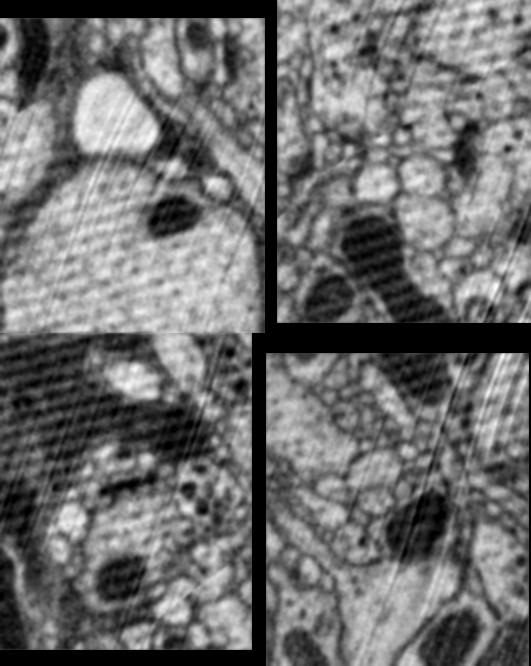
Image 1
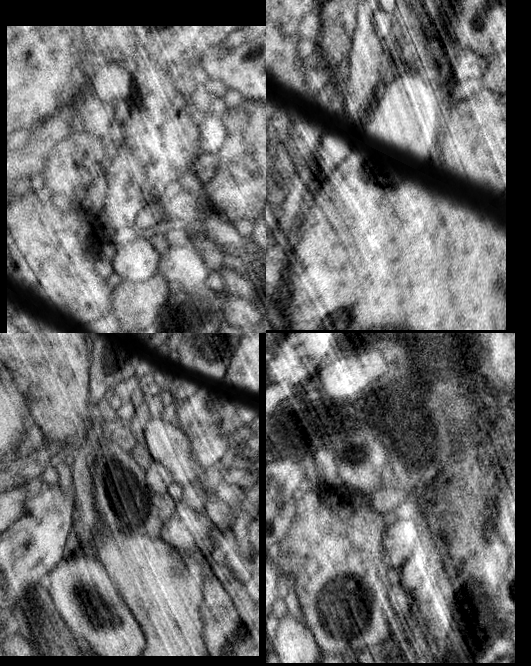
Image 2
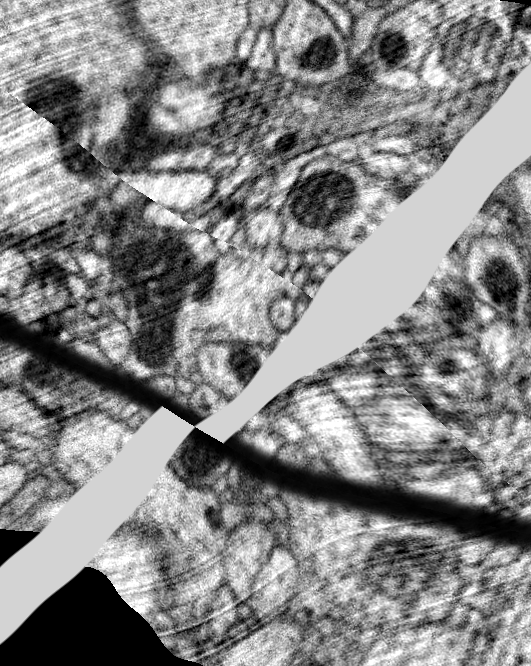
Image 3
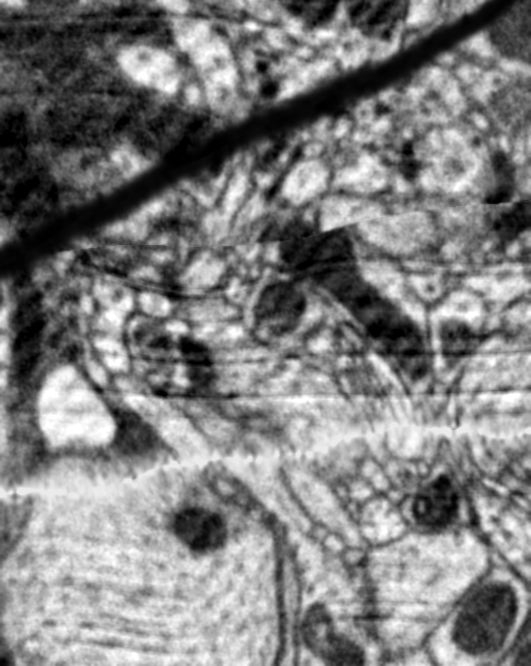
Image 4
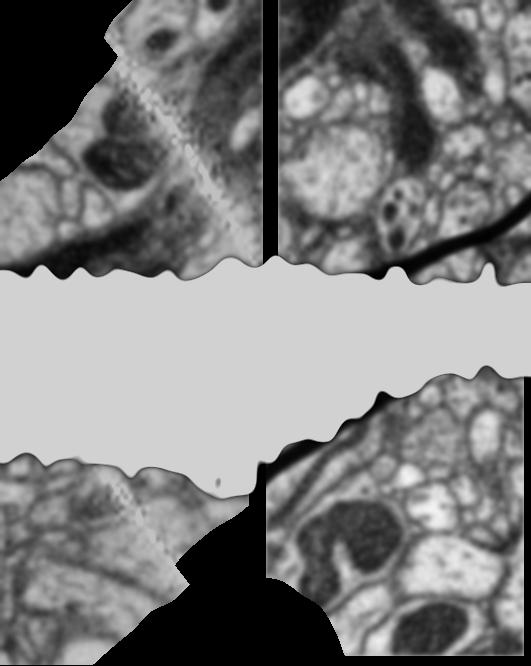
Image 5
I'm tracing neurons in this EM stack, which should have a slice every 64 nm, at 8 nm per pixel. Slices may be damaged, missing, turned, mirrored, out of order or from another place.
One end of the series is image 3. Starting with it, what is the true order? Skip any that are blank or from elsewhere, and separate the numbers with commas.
3, 2, 1, 4, 5

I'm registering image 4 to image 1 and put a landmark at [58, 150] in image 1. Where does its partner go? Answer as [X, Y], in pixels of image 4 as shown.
[19, 443]

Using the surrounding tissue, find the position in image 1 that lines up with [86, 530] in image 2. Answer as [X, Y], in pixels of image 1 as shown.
[461, 575]

